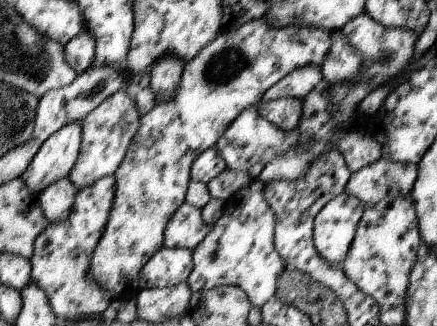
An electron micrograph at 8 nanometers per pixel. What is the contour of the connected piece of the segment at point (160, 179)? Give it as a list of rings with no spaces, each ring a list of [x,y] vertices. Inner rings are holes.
[[[264,16],[257,20],[252,20],[243,24],[243,26],[237,27],[235,30],[227,32],[220,32],[215,40],[212,40],[203,47],[203,50],[197,54],[197,56],[185,64],[182,70],[181,80],[179,88],[173,100],[164,103],[155,103],[154,107],[146,114],[140,117],[140,127],[134,136],[134,140],[129,145],[123,162],[119,165],[119,168],[114,172],[115,181],[115,198],[114,204],[110,212],[109,220],[107,221],[103,236],[100,238],[99,244],[95,247],[94,253],[91,257],[90,275],[92,279],[95,279],[109,294],[111,298],[115,298],[114,304],[119,304],[127,299],[136,298],[139,294],[141,286],[140,272],[145,263],[164,246],[164,232],[167,223],[171,220],[175,211],[185,202],[186,192],[188,184],[191,182],[191,169],[193,161],[204,150],[215,147],[216,142],[220,136],[229,128],[229,125],[246,109],[253,105],[258,105],[263,95],[273,86],[277,84],[282,78],[285,78],[289,73],[293,73],[295,69],[302,69],[304,66],[316,66],[321,68],[324,63],[325,57],[329,52],[332,45],[332,32],[323,30],[314,26],[304,27],[271,27]]]

